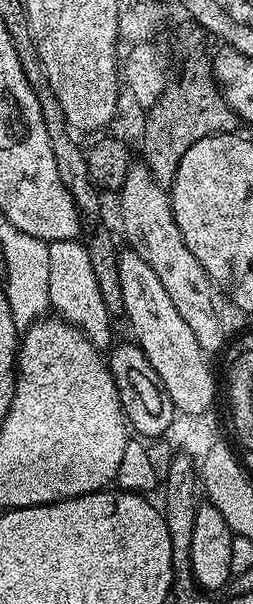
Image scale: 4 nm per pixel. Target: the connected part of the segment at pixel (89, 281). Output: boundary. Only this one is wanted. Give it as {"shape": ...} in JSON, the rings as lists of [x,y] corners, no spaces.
{"shape":[[[62,239],[48,242],[47,248],[49,249],[49,301],[54,314],[84,331],[89,341],[96,347],[110,348],[113,343],[111,340],[113,316],[106,309],[86,246],[74,239]]]}

